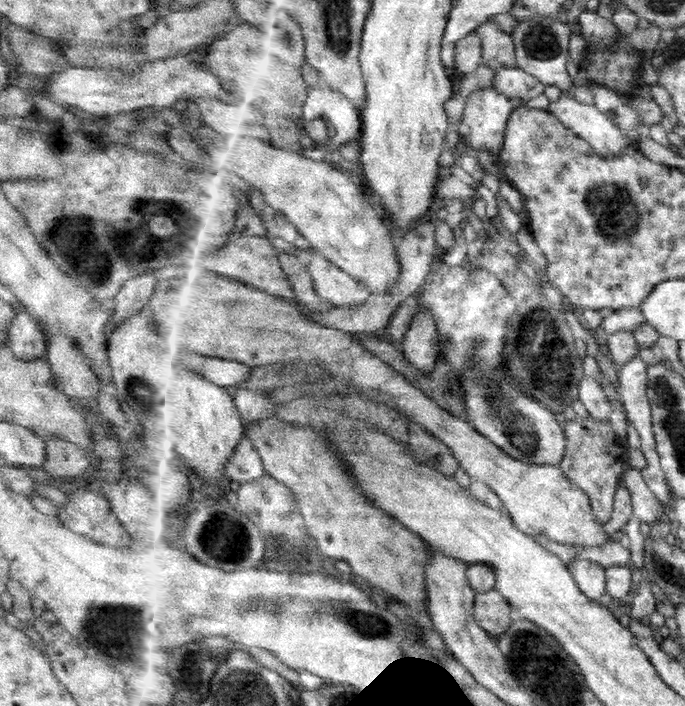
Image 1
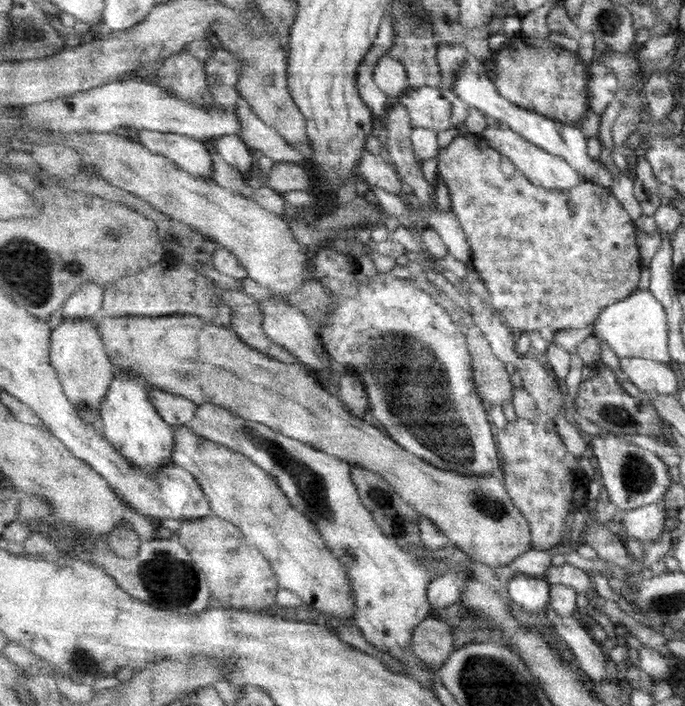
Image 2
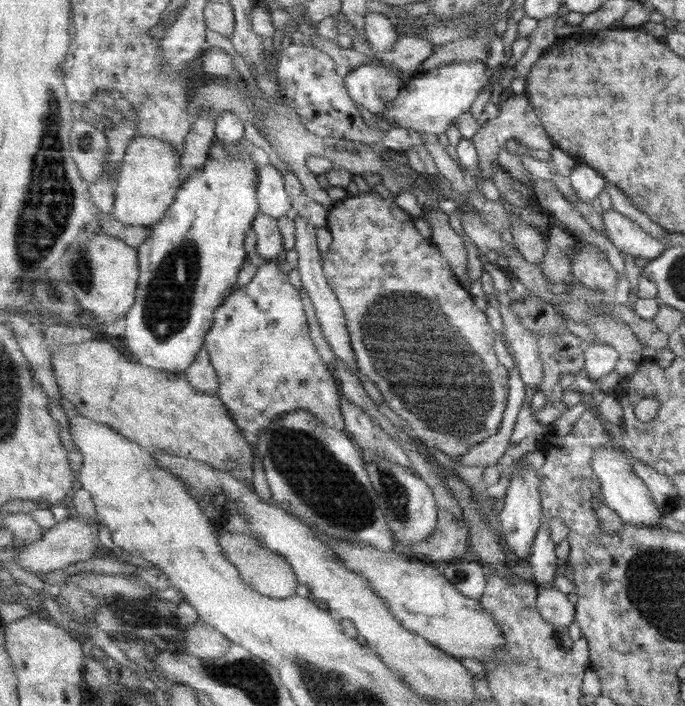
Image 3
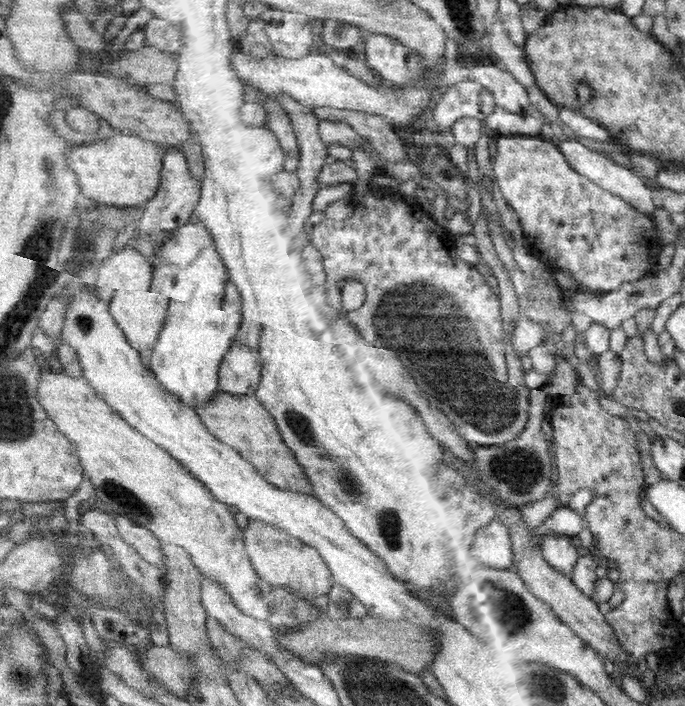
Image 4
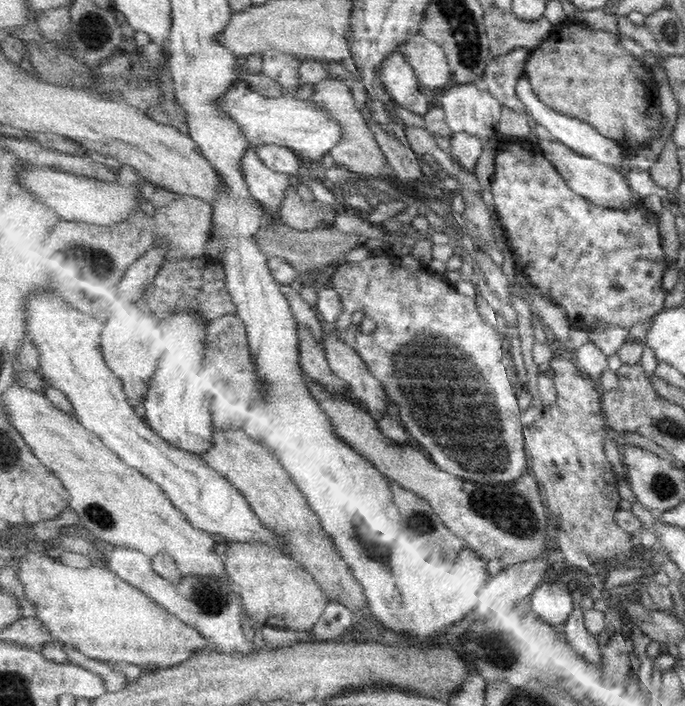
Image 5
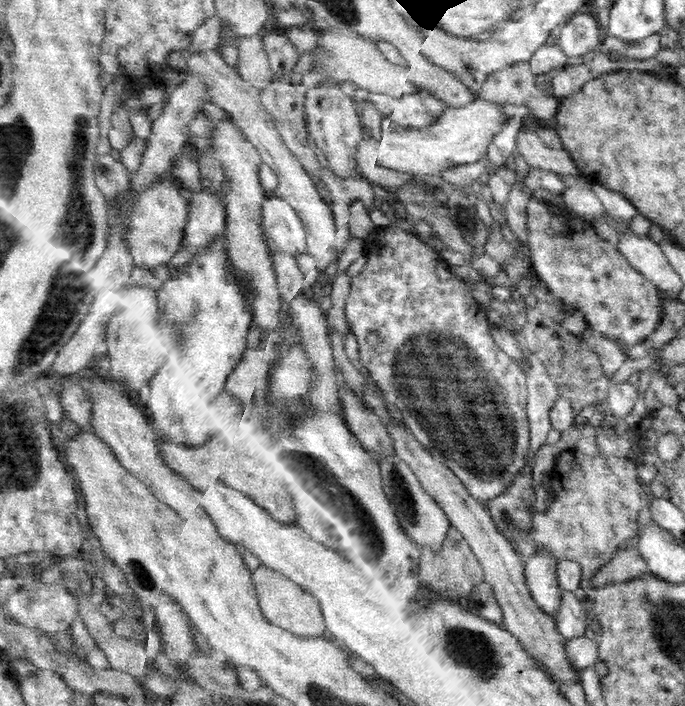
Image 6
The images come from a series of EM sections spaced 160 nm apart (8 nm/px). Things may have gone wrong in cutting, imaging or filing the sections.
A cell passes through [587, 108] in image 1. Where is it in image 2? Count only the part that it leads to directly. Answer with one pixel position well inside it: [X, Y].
[550, 172]

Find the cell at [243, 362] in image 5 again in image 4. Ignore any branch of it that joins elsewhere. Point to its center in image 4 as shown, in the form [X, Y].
[251, 332]

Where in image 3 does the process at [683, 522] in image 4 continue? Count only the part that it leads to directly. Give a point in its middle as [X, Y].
[628, 495]

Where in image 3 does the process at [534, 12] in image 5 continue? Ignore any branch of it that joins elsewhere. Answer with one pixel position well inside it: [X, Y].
[545, 0]

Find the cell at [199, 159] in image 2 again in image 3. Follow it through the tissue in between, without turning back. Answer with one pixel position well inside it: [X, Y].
[275, 200]

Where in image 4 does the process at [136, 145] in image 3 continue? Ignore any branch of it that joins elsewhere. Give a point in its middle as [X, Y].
[128, 171]

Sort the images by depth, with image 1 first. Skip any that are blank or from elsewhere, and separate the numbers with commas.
1, 2, 5, 4, 6, 3

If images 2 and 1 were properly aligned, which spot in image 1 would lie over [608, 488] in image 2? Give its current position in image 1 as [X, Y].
[663, 469]

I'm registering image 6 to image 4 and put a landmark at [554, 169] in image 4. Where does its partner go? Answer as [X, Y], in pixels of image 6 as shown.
[586, 235]

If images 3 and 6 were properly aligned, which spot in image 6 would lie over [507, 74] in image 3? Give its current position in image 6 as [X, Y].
[539, 106]

